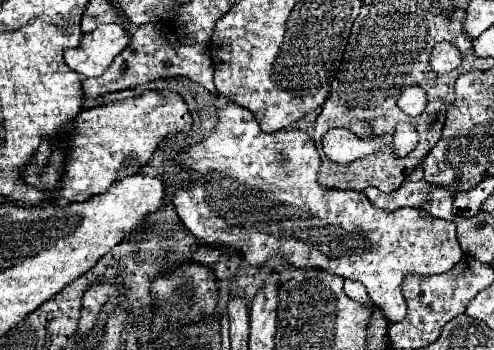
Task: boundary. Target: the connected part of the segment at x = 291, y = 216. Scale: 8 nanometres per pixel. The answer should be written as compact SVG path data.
M219 97L217 101L217 125L213 131L201 141L189 145L189 149L175 153L171 159L175 165L193 171L187 181L189 187L175 191L173 205L187 231L203 245L219 245L231 255L241 253L245 261L257 269L261 269L267 259L281 255L287 265L297 269L313 267L345 279L357 279L367 287L369 299L385 309L385 315L393 323L403 321L407 315L401 293L401 281L405 275L445 273L465 255L457 241L453 221L435 219L425 211L411 207L385 213L373 207L363 193L321 189L317 185L319 153L307 133L299 129L277 131L271 135L261 133L253 113L225 97Z

